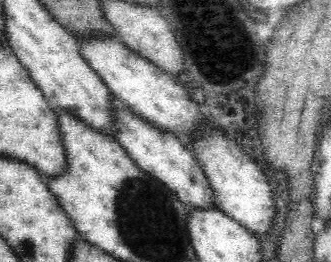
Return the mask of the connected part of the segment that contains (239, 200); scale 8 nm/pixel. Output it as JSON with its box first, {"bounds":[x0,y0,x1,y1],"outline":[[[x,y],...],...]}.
{"bounds":[193,132,277,237],"outline":[[[215,132],[215,140],[197,140],[193,144],[196,162],[199,163],[207,177],[208,184],[212,188],[218,209],[222,210],[229,218],[235,219],[254,236],[270,237],[274,234],[274,218],[277,214],[276,200],[265,178],[265,173],[247,158],[243,148],[239,144],[233,144],[229,137],[223,138],[219,132]]]}

